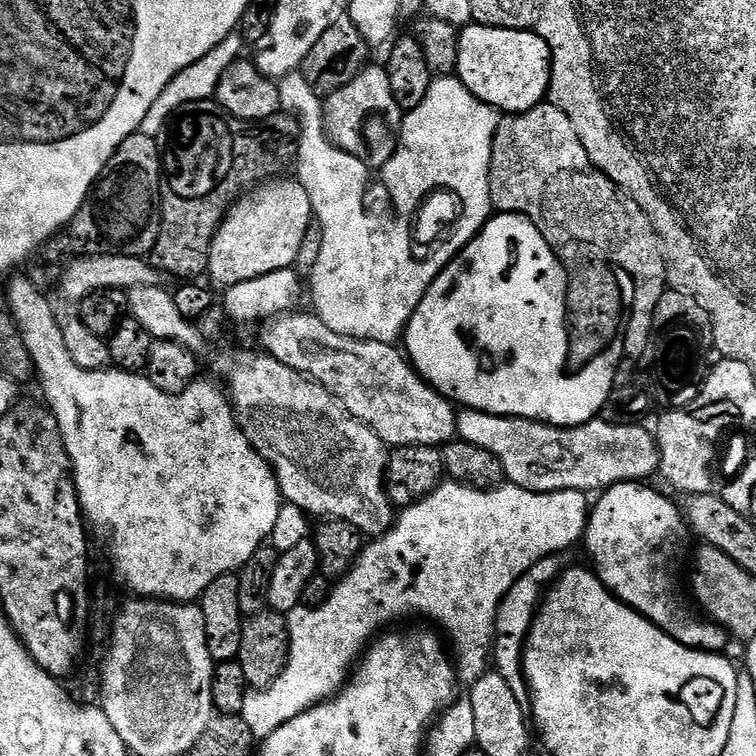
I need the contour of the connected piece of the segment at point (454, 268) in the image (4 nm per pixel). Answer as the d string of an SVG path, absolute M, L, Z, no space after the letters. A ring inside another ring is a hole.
M496 220L496 224L485 224L479 232L476 233L473 240L467 241L460 253L452 259L449 264L441 267L439 274L436 275L436 281L432 283L426 290L426 294L422 298L422 302L414 310L414 314L410 318L408 327L404 329L402 344L408 347L406 349L407 359L420 374L441 396L447 397L448 400L455 402L457 405L463 406L465 409L474 412L485 412L486 414L494 414L495 416L510 416L517 420L539 420L541 424L550 424L553 428L576 428L580 424L589 424L592 420L597 419L603 413L613 388L616 387L616 367L620 364L620 359L616 357L616 352L608 352L608 356L596 356L596 360L600 360L600 364L596 364L596 360L592 360L592 364L584 364L584 368L572 368L572 360L568 360L568 340L564 340L564 276L560 276L560 268L556 268L556 260L552 260L552 252L548 252L548 248L544 248L544 240L540 240L540 236L536 236L536 232L532 232L532 228L528 228L528 224L524 224L524 220Z

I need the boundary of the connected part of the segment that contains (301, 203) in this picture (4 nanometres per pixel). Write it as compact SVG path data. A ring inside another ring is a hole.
M273 178L247 192L228 210L216 229L208 251L207 279L227 290L238 282L250 282L266 274L291 269L306 230L313 227L310 194L299 179Z

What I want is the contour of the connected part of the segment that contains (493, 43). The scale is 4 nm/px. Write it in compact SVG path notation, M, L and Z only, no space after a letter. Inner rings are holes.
M471 23L459 29L458 60L455 75L482 102L501 114L525 112L545 103L548 83L552 80L552 52L548 43L535 30L523 28L491 28L485 24Z

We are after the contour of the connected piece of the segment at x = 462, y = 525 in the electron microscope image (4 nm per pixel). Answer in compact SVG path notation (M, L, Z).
M455 482L441 483L440 487L432 491L431 496L426 496L419 500L417 504L403 509L399 513L400 517L396 520L393 528L389 527L383 536L377 536L371 541L372 544L363 549L360 555L356 557L356 562L352 569L349 570L339 580L335 581L334 587L329 591L328 597L322 601L317 608L305 608L297 606L287 613L288 622L288 661L282 670L280 677L269 686L269 688L261 688L252 690L245 695L244 705L241 708L239 716L246 722L246 726L251 730L253 737L263 738L274 734L274 730L278 730L278 726L282 726L286 722L290 722L290 718L298 718L298 714L302 714L306 709L312 708L316 704L323 704L325 700L336 695L341 688L344 687L349 675L350 669L357 663L358 657L368 647L370 641L381 630L387 629L395 620L400 620L403 616L425 616L428 620L433 620L436 624L444 627L443 635L452 639L452 644L456 647L455 659L458 661L458 672L461 677L466 678L465 681L471 682L477 680L479 676L484 675L490 668L490 653L494 648L494 625L496 623L496 611L498 606L504 600L505 594L510 590L510 586L514 586L514 582L518 582L518 578L522 578L522 574L526 574L526 570L530 570L530 566L534 566L539 560L545 560L547 556L556 556L567 550L571 544L580 544L583 541L586 525L588 522L588 513L590 511L590 500L587 495L578 490L562 490L561 492L531 492L525 488L515 486L501 486L498 488L489 488L483 492L477 488L468 488L465 484Z

